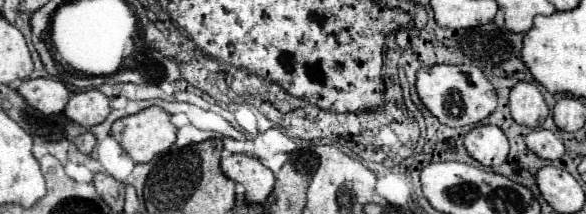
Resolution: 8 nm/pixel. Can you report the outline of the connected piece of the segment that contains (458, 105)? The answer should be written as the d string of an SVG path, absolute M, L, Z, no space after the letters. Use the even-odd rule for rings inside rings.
M427 65L417 71L417 93L423 105L445 125L465 127L489 117L497 107L497 93L477 65Z

